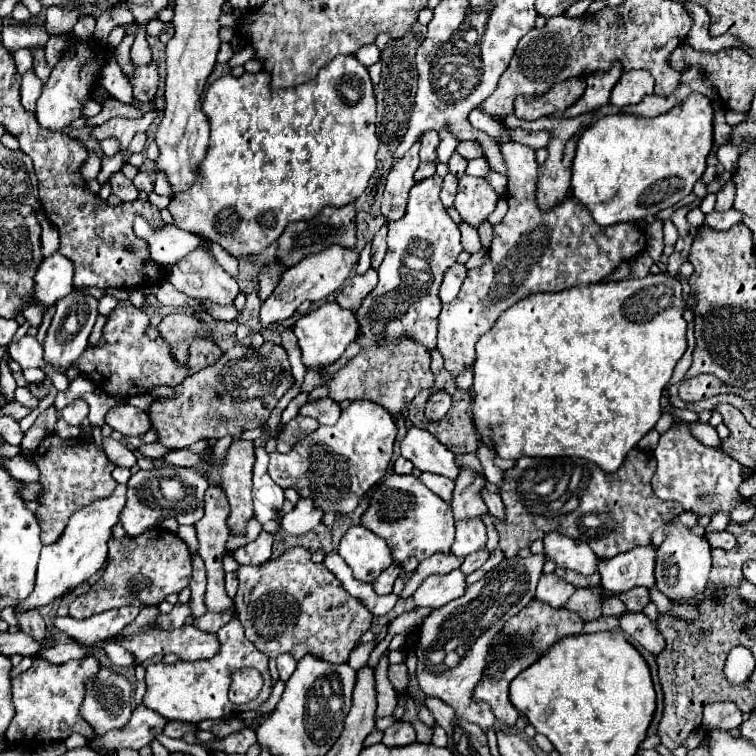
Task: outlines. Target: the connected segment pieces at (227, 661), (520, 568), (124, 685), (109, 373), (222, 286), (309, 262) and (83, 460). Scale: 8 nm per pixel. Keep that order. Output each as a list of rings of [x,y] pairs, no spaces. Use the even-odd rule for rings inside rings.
[[[232,617],[220,631],[218,631],[218,643],[220,651],[212,659],[204,661],[176,661],[174,665],[166,663],[154,663],[148,665],[146,669],[146,697],[144,705],[156,713],[160,713],[166,719],[176,719],[176,721],[188,721],[188,723],[198,723],[204,719],[220,719],[220,717],[230,717],[234,715],[234,705],[228,699],[228,687],[230,687],[230,677],[234,671],[242,667],[256,667],[262,677],[264,677],[264,687],[262,695],[256,699],[256,703],[264,703],[272,695],[272,677],[268,673],[268,657],[254,647],[244,637],[242,625],[236,617]]]
[[[544,555],[500,561],[478,583],[470,585],[462,597],[446,603],[440,609],[434,609],[420,625],[420,647],[416,651],[416,679],[420,689],[426,697],[444,701],[460,719],[466,719],[484,731],[494,729],[496,717],[486,703],[474,703],[472,693],[482,677],[488,659],[488,647],[502,625],[532,601],[544,561]]]
[[[102,667],[94,683],[86,687],[82,717],[94,727],[98,735],[104,735],[110,729],[124,727],[132,715],[130,693],[132,687],[126,677]]]
[[[118,301],[114,311],[108,315],[108,323],[104,325],[104,335],[100,343],[94,349],[88,349],[82,359],[74,365],[78,367],[88,379],[94,381],[96,387],[100,387],[108,395],[120,395],[120,397],[132,397],[140,393],[148,393],[152,387],[178,385],[184,377],[200,371],[202,367],[208,367],[222,355],[222,349],[210,341],[194,339],[190,345],[190,369],[184,369],[182,365],[174,363],[168,355],[170,345],[162,341],[156,327],[148,325],[148,317],[142,309],[134,307],[130,301]]]
[[[192,251],[182,257],[166,277],[178,291],[188,297],[212,301],[218,305],[234,303],[238,295],[238,283],[230,277],[206,251]]]
[[[330,245],[328,249],[324,249],[316,255],[310,255],[306,259],[302,259],[298,265],[286,269],[282,273],[276,289],[272,291],[272,295],[262,303],[262,309],[260,309],[262,325],[270,325],[270,323],[292,317],[296,313],[298,305],[306,299],[318,301],[318,299],[324,299],[330,293],[338,291],[344,285],[344,281],[350,277],[350,271],[356,267],[356,263],[358,263],[358,251],[356,249],[348,249],[342,245]]]
[[[54,433],[46,435],[36,449],[34,461],[42,473],[40,483],[44,485],[44,495],[38,497],[42,507],[36,511],[42,523],[42,543],[54,543],[74,511],[80,511],[96,499],[110,497],[118,485],[110,475],[114,463],[110,463],[104,451],[90,439],[62,439]]]

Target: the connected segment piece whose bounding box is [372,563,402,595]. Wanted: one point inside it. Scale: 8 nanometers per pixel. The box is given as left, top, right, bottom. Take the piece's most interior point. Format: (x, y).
(383, 585)

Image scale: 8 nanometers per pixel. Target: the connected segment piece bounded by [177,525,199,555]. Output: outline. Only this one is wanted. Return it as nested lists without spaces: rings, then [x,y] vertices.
[[[180,525],[177,535],[188,545],[192,555],[198,553],[199,543],[194,526]]]

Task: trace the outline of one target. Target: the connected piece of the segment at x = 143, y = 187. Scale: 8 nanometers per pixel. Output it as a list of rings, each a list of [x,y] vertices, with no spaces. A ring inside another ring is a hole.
[[[138,171],[138,175],[134,177],[134,185],[138,191],[144,191],[144,193],[150,193],[154,189],[154,183],[152,183],[152,177],[148,177],[146,173]]]

